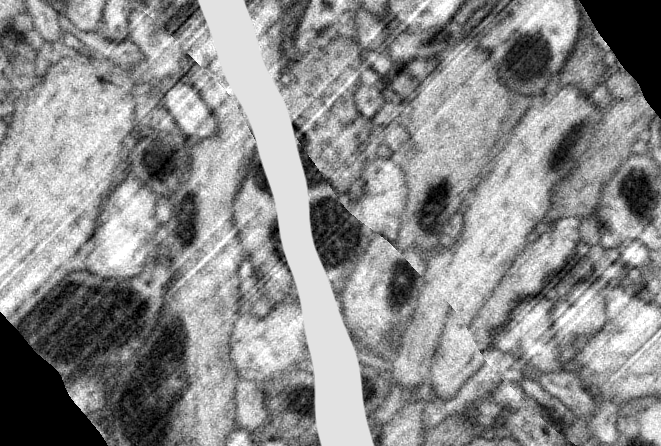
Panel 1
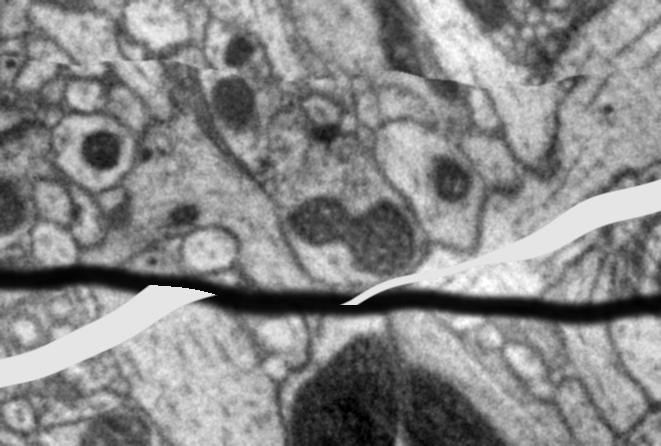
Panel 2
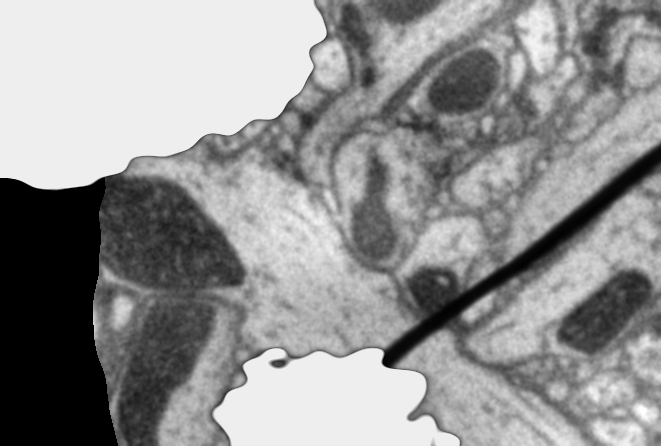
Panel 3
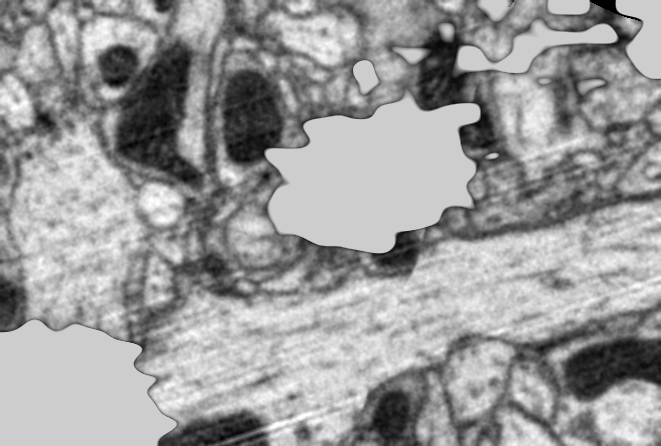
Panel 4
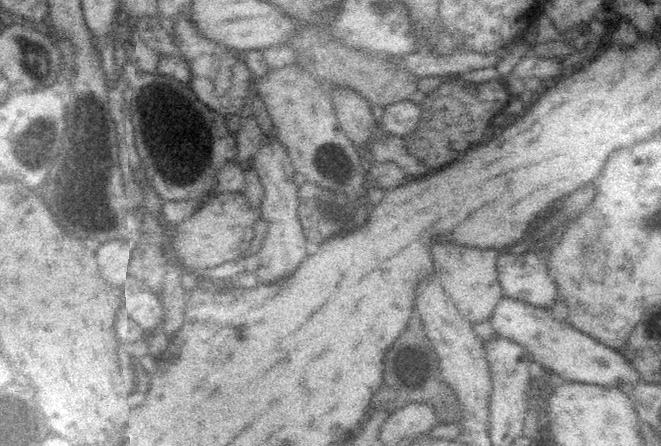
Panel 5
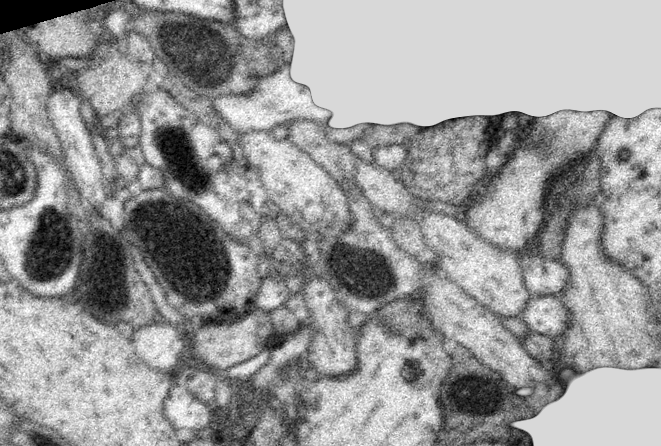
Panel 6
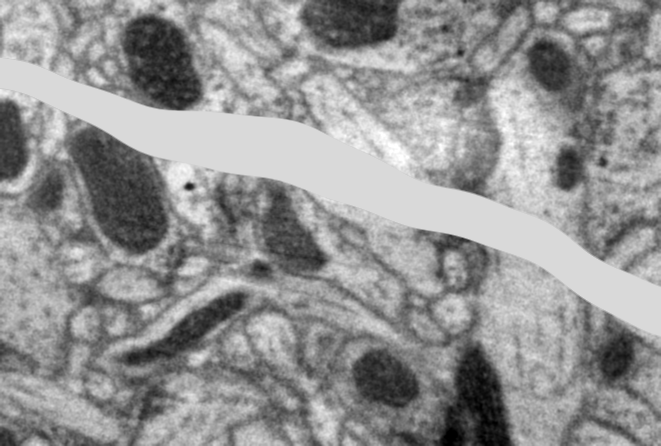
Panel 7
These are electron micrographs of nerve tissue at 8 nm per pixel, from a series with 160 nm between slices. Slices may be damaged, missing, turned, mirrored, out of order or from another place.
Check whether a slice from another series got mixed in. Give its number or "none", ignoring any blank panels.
none

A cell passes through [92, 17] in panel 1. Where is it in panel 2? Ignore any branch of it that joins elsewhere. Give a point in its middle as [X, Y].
[53, 246]

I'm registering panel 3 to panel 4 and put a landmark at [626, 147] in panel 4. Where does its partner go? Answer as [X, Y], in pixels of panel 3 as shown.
[606, 396]

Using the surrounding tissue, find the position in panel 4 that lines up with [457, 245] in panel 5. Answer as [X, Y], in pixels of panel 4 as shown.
[474, 319]

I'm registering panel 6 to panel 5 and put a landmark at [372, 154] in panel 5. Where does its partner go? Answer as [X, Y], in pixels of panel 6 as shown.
[381, 202]

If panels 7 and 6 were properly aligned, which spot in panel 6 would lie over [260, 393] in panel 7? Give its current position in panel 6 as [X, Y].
[357, 435]

